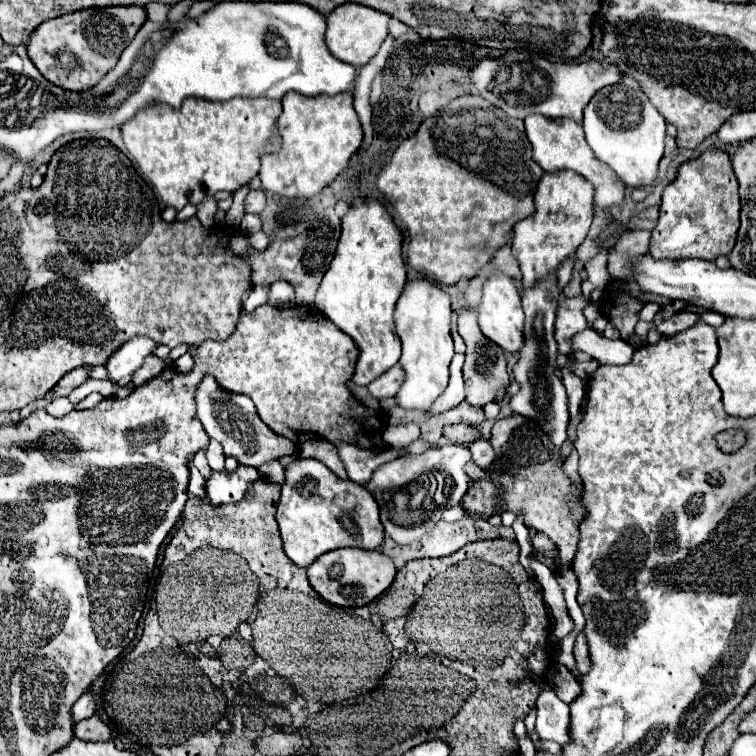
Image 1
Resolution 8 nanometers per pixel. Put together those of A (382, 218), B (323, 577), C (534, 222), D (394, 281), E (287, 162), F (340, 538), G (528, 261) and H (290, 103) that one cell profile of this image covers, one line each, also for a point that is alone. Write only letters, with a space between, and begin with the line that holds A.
A D
B
C G
E H
F

